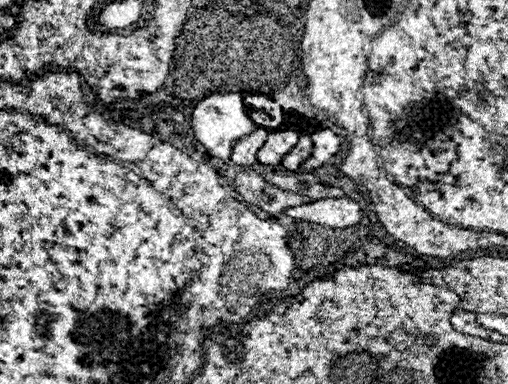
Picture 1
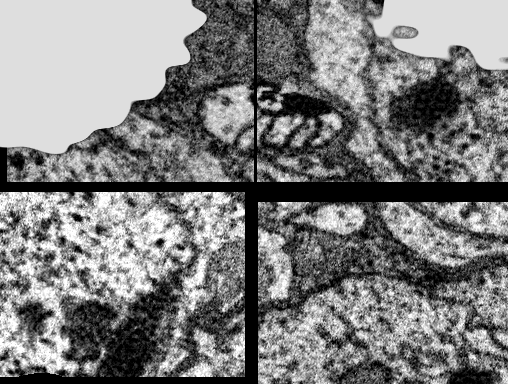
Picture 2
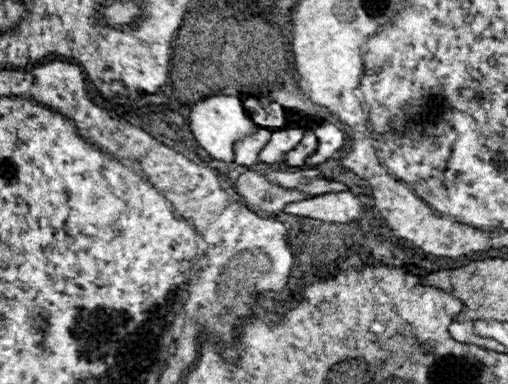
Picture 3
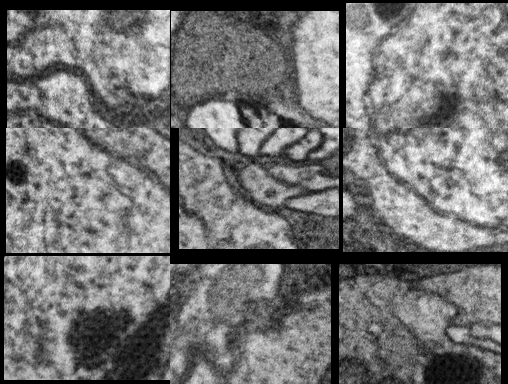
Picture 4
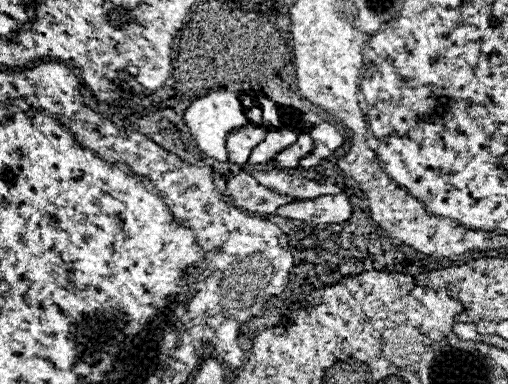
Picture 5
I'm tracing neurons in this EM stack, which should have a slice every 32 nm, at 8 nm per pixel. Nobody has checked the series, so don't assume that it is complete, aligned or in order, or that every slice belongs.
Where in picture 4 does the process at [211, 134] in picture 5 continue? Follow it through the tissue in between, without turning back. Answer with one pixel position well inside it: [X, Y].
[213, 127]

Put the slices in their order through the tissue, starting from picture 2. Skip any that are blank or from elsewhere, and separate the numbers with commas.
2, 1, 3, 4, 5

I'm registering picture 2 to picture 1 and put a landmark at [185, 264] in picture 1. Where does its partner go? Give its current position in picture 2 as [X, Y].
[175, 261]

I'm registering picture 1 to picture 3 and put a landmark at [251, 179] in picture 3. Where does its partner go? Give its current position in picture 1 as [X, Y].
[247, 178]

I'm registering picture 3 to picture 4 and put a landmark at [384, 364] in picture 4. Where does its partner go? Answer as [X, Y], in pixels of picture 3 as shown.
[385, 365]

